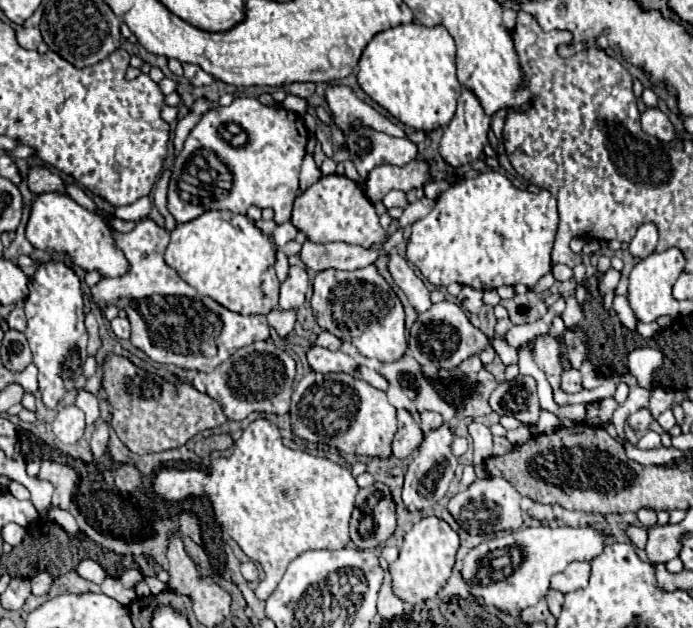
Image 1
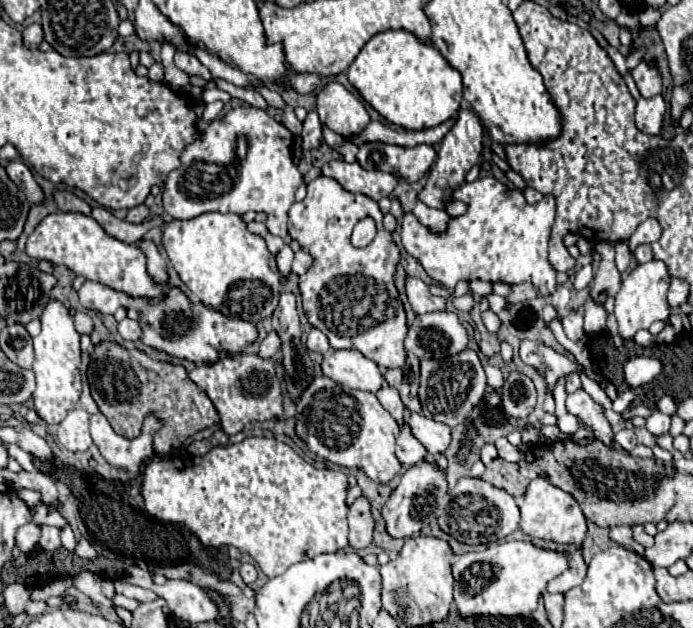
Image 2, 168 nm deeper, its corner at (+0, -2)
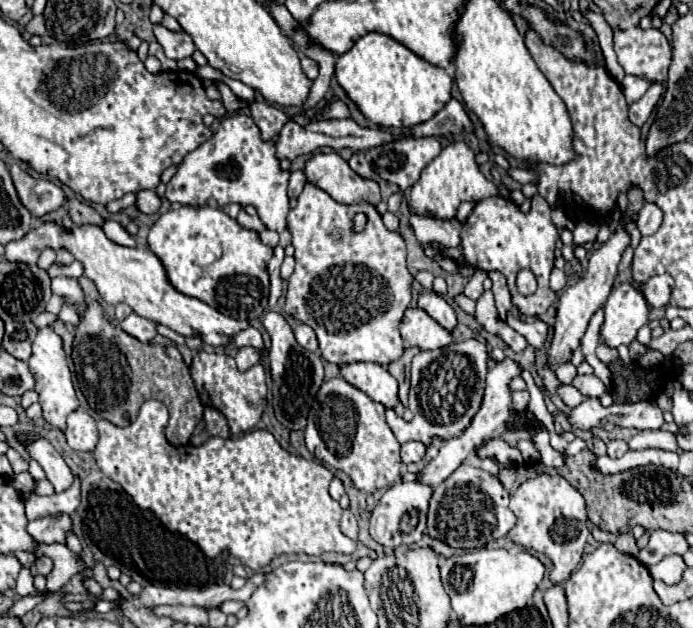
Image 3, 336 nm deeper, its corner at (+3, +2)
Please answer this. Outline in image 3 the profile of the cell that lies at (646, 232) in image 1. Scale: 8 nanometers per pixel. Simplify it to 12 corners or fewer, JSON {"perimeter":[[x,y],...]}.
{"perimeter":[[647,202],[637,220],[641,236],[659,230],[663,212],[657,204]]}

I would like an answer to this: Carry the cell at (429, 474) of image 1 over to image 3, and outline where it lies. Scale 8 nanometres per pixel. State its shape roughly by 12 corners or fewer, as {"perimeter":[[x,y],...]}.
{"perimeter":[[395,482],[371,514],[383,546],[421,540],[431,486]]}

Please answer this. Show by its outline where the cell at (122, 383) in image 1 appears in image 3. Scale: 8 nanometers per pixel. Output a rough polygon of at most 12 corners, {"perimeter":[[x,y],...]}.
{"perimeter":[[87,304],[73,334],[77,382],[115,426],[145,400],[189,444],[203,406],[175,346],[143,344]]}

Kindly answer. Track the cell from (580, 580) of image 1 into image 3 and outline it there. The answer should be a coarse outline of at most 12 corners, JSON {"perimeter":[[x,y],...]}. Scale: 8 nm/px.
{"perimeter":[[539,474],[511,494],[507,538],[553,562],[553,584],[589,538],[583,496]]}

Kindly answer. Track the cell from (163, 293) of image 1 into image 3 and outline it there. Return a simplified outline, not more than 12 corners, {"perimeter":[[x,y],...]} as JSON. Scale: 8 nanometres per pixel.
{"perimeter":[[53,278],[51,290],[65,304],[85,304],[75,278]]}

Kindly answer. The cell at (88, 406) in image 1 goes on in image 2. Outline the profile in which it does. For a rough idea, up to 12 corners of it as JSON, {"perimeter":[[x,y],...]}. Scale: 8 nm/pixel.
{"perimeter":[[104,414],[90,434],[142,470],[146,510],[268,576],[348,546],[342,470],[276,438],[152,452]]}

